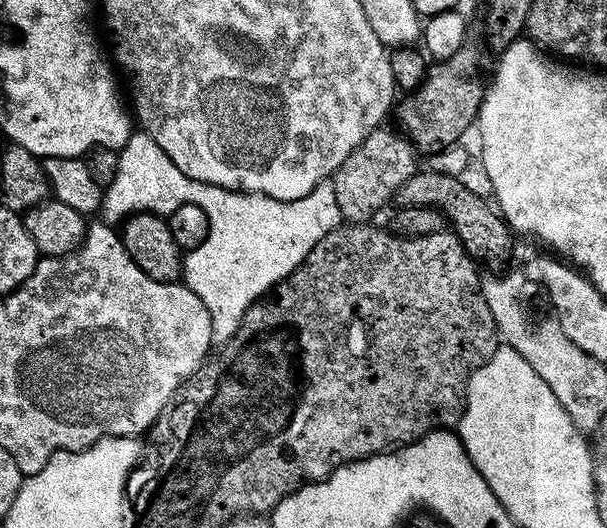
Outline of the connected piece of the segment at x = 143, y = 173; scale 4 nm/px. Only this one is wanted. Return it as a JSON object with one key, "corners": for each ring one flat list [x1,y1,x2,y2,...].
{"corners":[[145,131,131,132,128,143,118,153,116,179,112,179,112,183,105,186,101,216,106,216,103,218,110,223,121,222,131,213,154,213,169,217,178,210,179,205,199,205,205,211,210,224,204,243,183,256,182,277,185,285,196,294,210,313,212,335,218,343,232,339,250,305,263,295,269,294,279,281,294,272,312,251,312,247,316,247,316,243,320,243,324,235,337,229,340,224,333,180,321,181,319,185,312,187,312,191,308,191,308,195,291,201,262,197,259,193,221,189,184,175,180,167,176,167,176,163,172,163,172,159,168,159,168,155,160,151,158,144]]}

